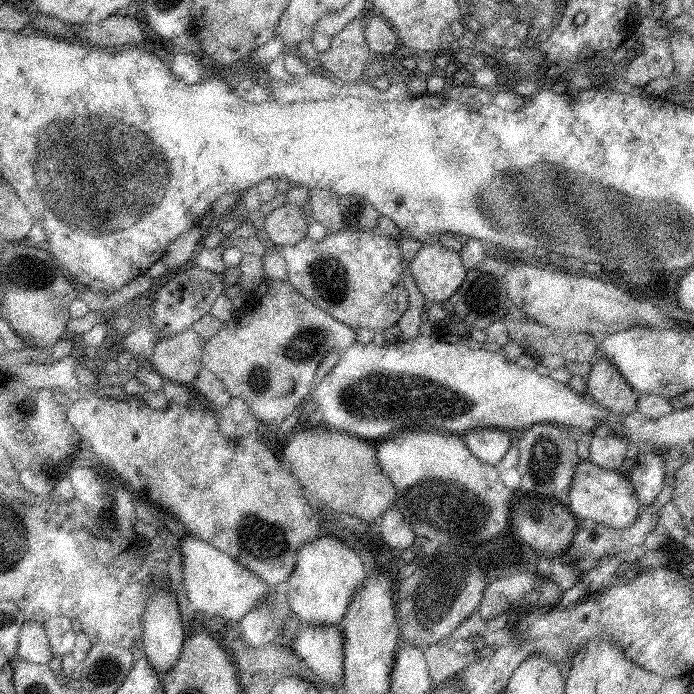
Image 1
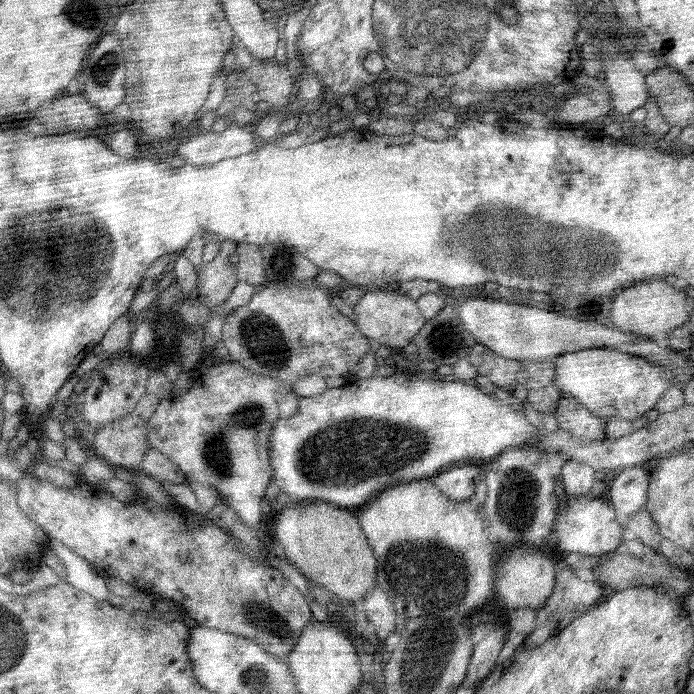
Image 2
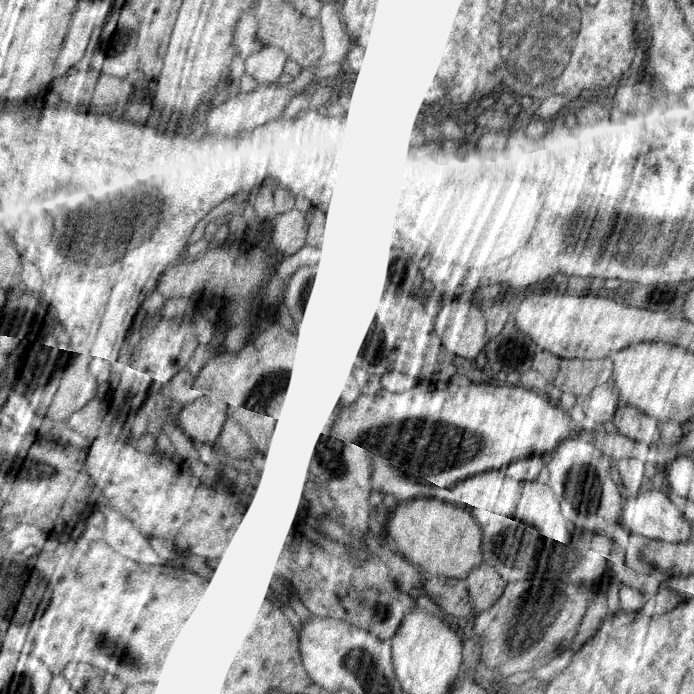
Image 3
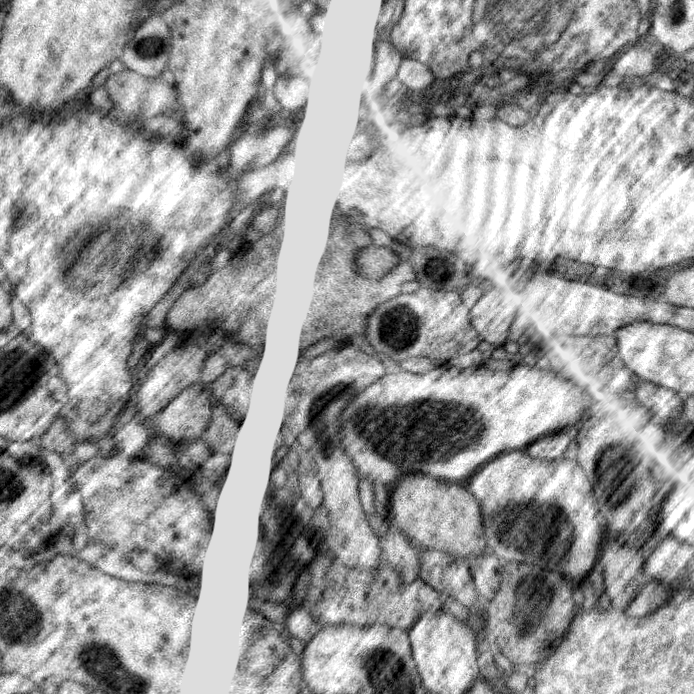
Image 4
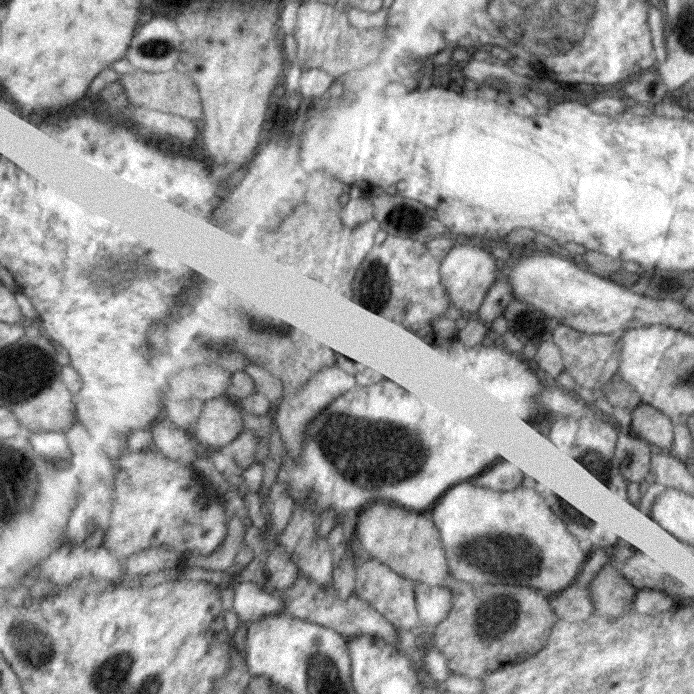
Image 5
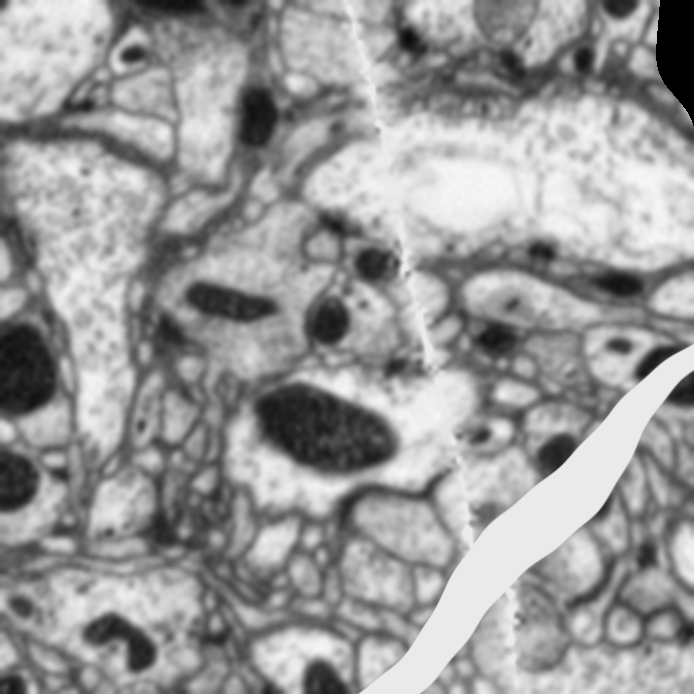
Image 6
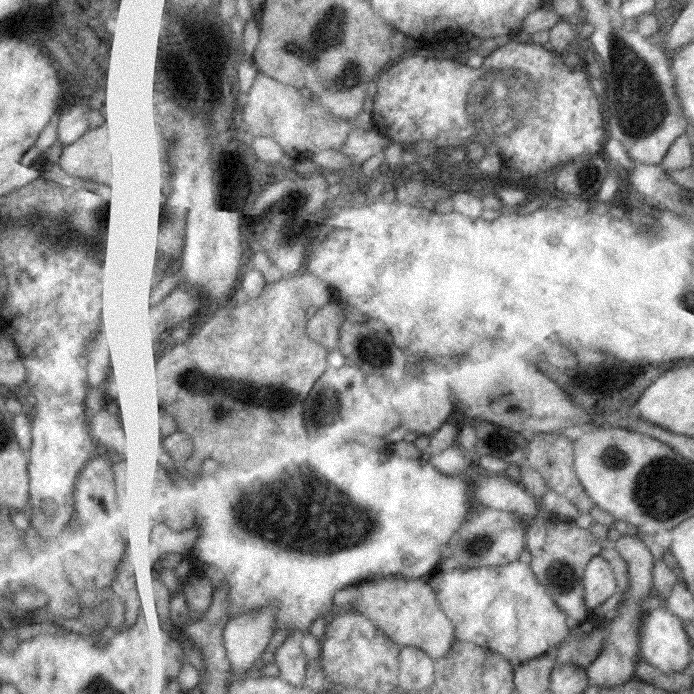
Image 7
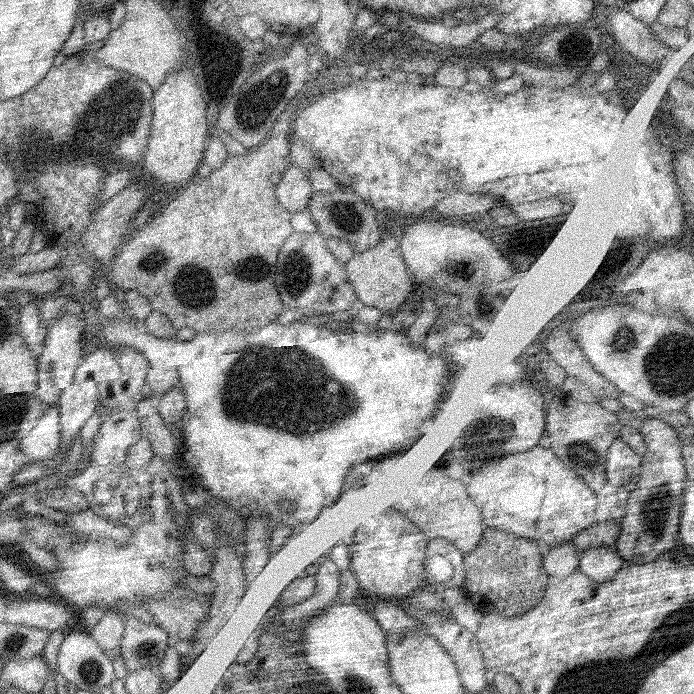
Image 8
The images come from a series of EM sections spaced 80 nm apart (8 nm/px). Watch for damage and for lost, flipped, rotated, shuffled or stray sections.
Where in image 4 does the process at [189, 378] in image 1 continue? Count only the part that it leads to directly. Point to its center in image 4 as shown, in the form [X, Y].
[182, 419]

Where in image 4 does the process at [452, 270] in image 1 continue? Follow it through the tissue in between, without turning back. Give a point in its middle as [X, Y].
[494, 313]

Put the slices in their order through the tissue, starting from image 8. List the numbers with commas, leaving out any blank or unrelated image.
8, 7, 6, 5, 4, 3, 2, 1

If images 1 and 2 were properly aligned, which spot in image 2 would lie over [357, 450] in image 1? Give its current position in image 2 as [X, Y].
[334, 515]

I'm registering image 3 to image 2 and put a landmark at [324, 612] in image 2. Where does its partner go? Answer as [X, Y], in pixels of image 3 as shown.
[422, 590]

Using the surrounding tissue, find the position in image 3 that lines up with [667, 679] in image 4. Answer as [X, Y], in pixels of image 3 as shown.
[693, 670]

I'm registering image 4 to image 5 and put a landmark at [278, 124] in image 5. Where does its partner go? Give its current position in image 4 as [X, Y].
[253, 130]

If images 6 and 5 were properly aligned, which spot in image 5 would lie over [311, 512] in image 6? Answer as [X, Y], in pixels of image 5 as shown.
[331, 528]

